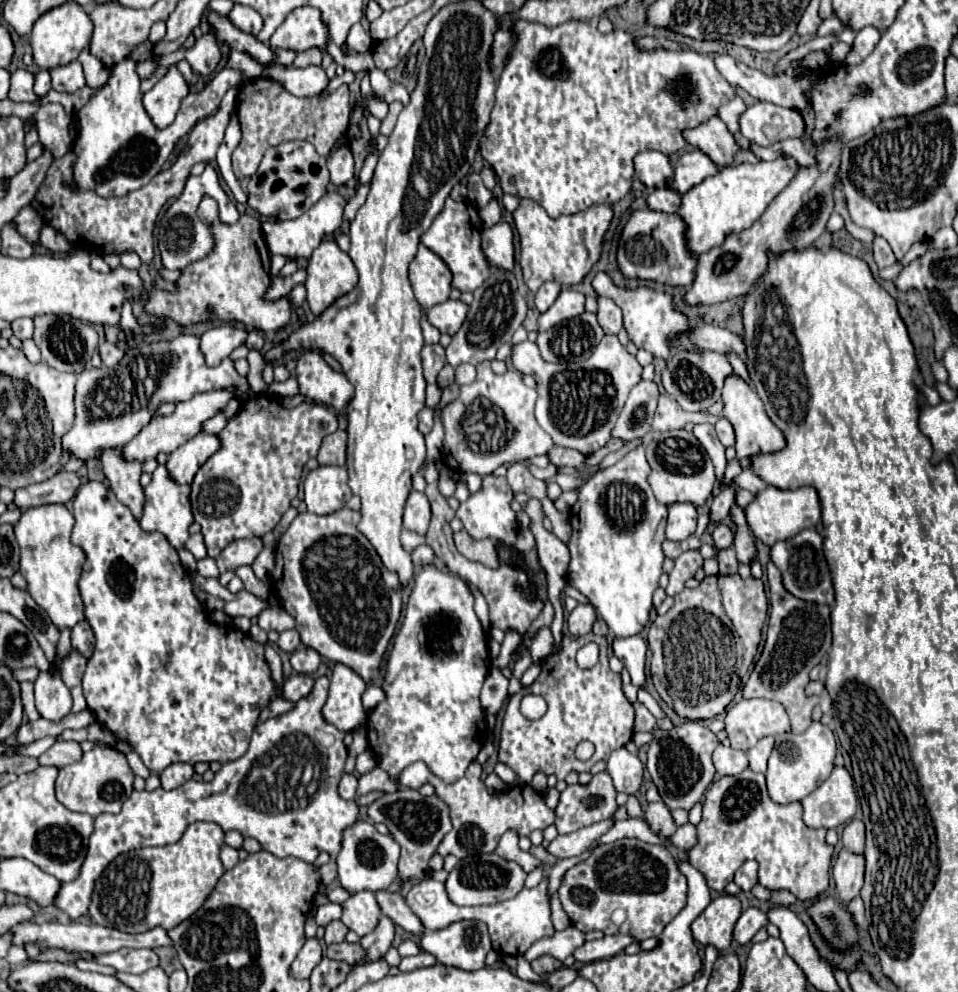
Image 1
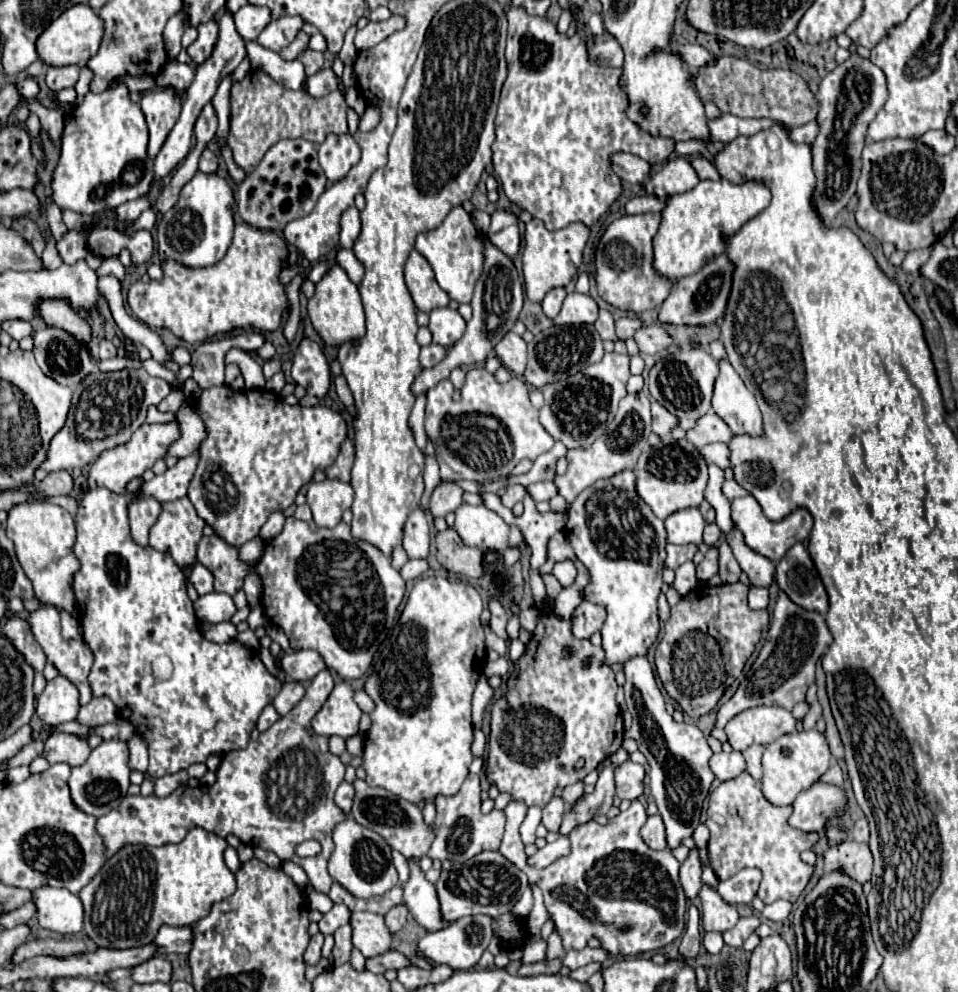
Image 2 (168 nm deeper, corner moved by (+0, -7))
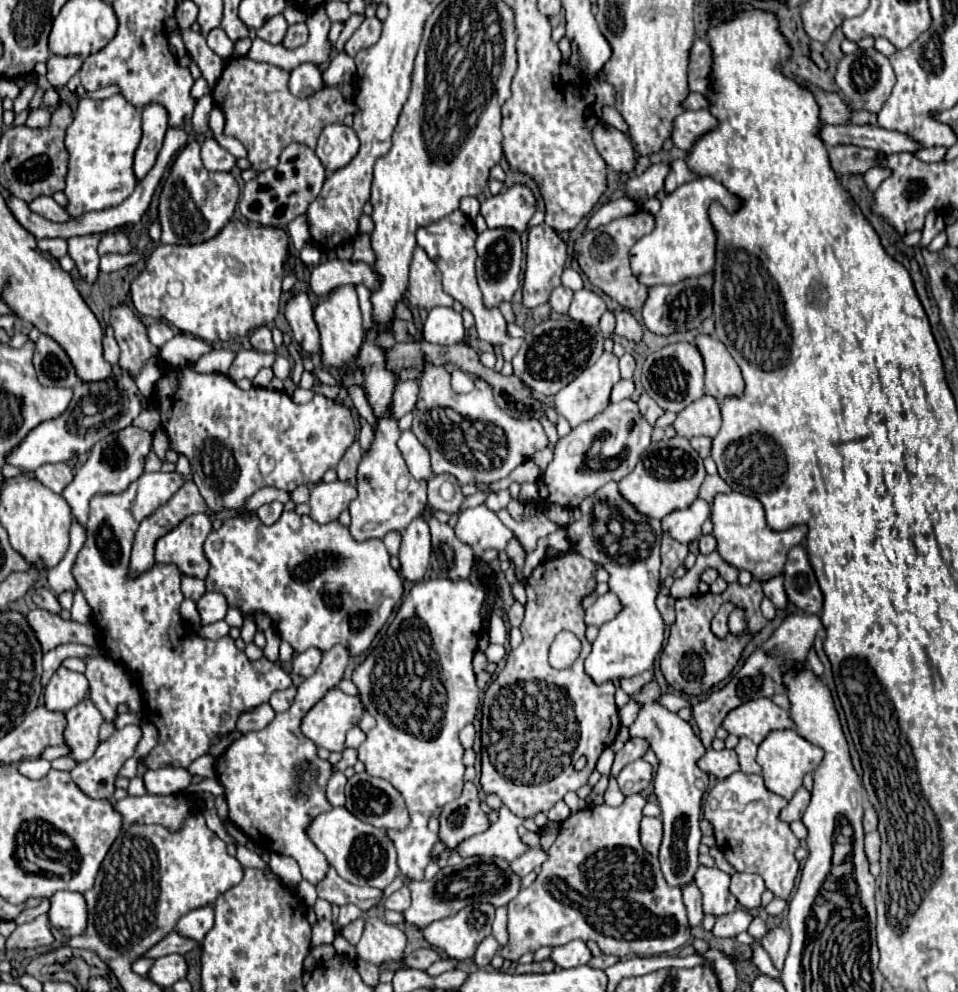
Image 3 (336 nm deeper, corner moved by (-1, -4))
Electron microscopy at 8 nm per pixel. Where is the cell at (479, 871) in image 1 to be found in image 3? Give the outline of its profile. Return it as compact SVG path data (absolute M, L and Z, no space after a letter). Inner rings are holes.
M477 856L465 858L461 864L457 864L457 868L445 866L443 870L439 870L439 874L433 880L411 882L407 886L409 890L413 890L413 902L403 912L403 918L409 926L419 930L427 928L435 920L457 914L463 906L471 902L489 902L497 908L497 906L507 906L509 900L513 900L519 894L519 878L511 870L509 862L501 858L483 862L483 858L477 858Z

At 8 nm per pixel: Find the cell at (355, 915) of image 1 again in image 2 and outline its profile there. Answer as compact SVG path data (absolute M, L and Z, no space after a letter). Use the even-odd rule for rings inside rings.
M354 911L350 915L352 941L364 957L374 957L390 949L390 933L384 925L384 917L370 911Z

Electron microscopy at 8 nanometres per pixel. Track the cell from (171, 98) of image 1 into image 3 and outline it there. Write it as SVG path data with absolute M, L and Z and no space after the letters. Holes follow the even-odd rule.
M149 104L141 112L141 142L133 158L133 172L141 180L155 164L167 132L167 110L161 104Z

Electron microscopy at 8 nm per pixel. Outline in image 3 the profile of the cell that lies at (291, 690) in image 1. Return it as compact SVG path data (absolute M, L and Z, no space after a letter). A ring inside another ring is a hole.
M291 686L291 688L287 688L287 690L273 692L273 696L269 698L271 708L273 708L275 712L285 712L285 710L291 706L291 702L293 702L295 692L297 692L297 688L295 688L295 686Z

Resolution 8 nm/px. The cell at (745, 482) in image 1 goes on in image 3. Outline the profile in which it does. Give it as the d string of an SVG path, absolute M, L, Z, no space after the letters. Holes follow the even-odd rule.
M717 474L715 476L705 476L705 480L701 484L701 490L699 490L699 498L703 498L705 502L711 504L715 494L719 494L719 492L731 492L731 488Z

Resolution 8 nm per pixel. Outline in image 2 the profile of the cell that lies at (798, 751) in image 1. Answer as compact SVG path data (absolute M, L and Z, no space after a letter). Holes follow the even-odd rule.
M818 729L778 737L774 743L766 745L766 751L762 757L762 767L764 767L762 793L764 793L764 797L772 805L792 805L800 791L806 791L816 781L820 781L820 777L830 767L830 759L832 759L832 753L828 749L828 741L826 741L824 733L820 733Z

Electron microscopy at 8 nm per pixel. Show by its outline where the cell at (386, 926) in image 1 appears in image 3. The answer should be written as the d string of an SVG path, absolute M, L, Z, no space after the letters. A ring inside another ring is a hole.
M407 886L399 888L397 892L393 892L387 900L385 900L385 908L389 910L397 910L397 912L403 912L405 908L409 908L411 904L411 892Z

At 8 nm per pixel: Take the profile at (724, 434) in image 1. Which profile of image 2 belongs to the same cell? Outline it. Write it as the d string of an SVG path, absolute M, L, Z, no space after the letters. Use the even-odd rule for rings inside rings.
M706 413L704 417L698 419L698 425L686 433L686 439L698 449L702 449L704 445L716 441L728 443L728 439L732 439L732 431L716 413Z

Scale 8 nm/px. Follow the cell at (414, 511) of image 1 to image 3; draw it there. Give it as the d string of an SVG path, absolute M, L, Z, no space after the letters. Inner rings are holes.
M415 518L405 530L403 530L403 542L399 550L399 574L403 580L419 582L425 576L425 570L429 566L431 556L431 536L429 526L423 518Z

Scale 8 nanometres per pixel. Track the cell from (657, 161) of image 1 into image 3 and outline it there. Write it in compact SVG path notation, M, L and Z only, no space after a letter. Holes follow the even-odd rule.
M599 122L593 126L593 142L597 146L597 152L607 162L609 168L615 172L631 172L635 168L635 148L631 146L629 138L619 132L617 128Z

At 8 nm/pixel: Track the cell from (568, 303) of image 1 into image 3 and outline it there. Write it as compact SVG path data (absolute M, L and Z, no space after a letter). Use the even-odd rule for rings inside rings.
M587 288L577 290L569 308L569 316L585 326L597 326L601 314L607 310L603 298Z

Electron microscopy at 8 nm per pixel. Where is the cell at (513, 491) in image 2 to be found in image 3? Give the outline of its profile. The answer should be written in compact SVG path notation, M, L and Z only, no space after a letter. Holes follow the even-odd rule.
M499 490L499 492L487 496L485 506L487 506L489 510L493 510L493 512L499 512L499 510L503 510L503 508L509 504L509 500L511 500L511 498L509 498L509 490Z

